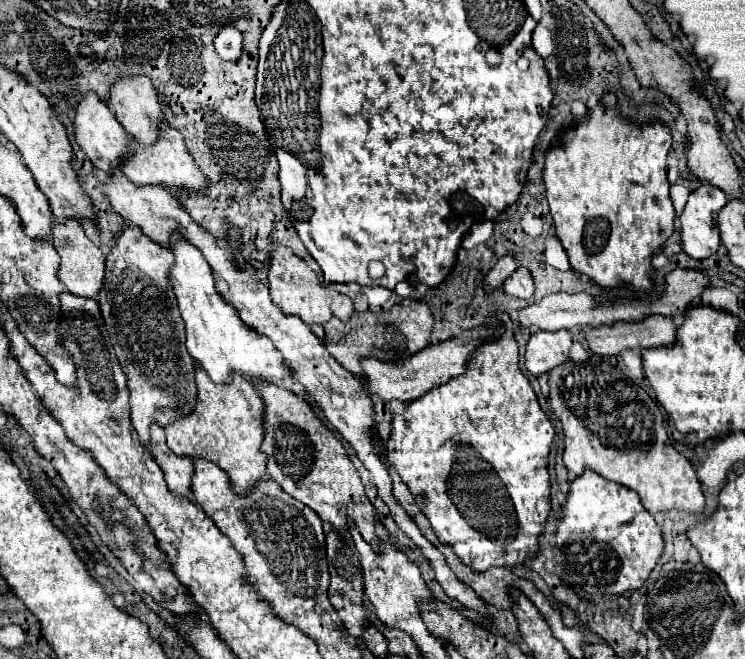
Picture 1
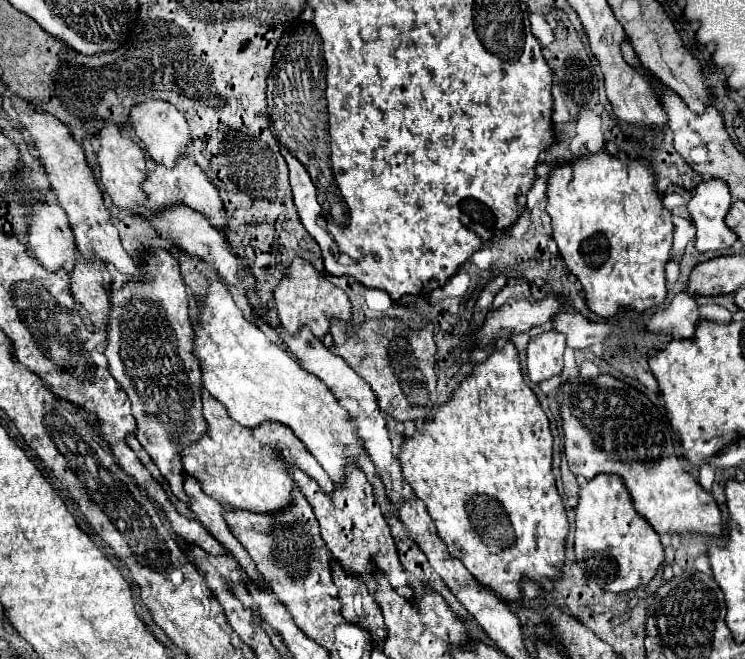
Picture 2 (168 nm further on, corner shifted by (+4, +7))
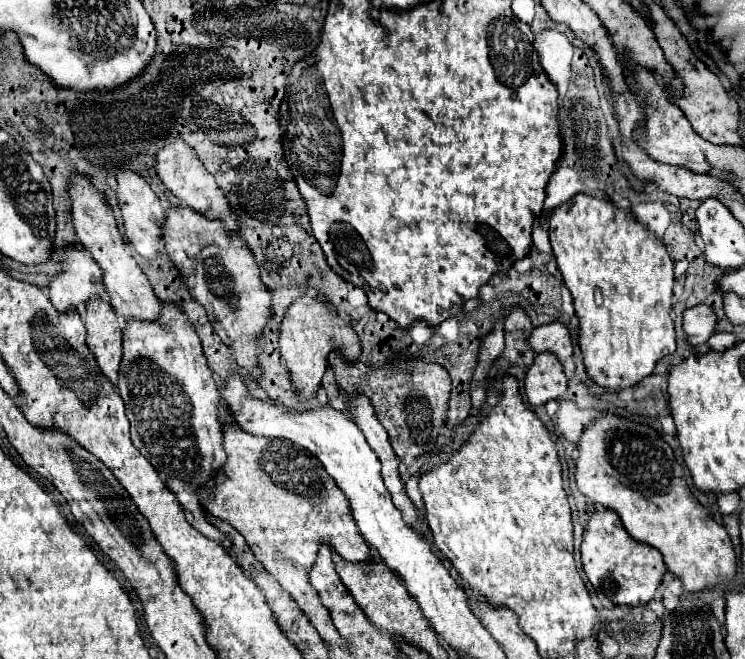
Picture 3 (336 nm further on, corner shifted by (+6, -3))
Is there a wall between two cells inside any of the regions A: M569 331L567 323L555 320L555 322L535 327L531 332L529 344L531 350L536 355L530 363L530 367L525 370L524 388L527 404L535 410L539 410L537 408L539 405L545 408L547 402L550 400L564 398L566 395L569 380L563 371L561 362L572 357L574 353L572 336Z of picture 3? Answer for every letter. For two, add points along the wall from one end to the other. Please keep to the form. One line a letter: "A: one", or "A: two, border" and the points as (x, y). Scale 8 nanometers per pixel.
A: two, border (536, 354), (546, 350), (553, 353), (561, 361)

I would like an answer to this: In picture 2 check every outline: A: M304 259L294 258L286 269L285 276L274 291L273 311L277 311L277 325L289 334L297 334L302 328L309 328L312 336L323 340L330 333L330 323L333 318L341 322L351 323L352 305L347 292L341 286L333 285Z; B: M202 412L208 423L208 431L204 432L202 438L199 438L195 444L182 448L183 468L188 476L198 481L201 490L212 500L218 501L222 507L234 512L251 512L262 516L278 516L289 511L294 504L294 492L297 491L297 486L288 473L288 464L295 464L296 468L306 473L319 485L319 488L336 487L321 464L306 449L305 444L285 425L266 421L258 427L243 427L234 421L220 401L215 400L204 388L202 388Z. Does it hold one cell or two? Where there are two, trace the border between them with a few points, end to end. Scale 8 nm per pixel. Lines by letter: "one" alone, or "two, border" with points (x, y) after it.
A: one
B: one

